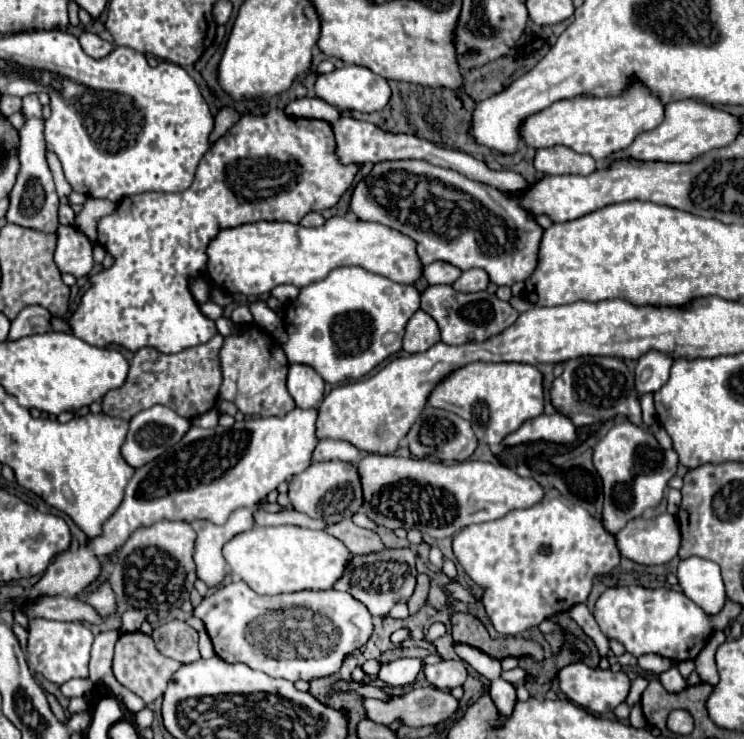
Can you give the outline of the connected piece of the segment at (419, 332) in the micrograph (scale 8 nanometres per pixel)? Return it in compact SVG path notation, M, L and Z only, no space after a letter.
M418 310L406 324L406 334L402 342L402 350L408 354L426 352L426 348L440 342L438 324L422 310Z

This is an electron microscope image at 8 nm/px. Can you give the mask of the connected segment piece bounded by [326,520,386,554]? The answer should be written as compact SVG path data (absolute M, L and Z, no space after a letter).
M342 520L338 524L330 524L326 528L326 532L336 536L338 540L342 540L350 548L352 554L370 554L370 552L380 552L382 548L386 548L374 530L360 528L352 520Z

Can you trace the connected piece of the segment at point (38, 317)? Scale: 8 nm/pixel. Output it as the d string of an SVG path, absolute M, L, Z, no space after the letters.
M26 306L16 320L12 320L8 340L20 340L32 334L44 334L50 330L50 312L42 306Z

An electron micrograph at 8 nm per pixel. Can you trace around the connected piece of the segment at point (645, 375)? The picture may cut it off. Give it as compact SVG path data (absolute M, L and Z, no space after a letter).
M658 350L646 352L638 360L636 370L634 370L636 372L636 390L638 390L638 394L660 390L668 380L668 372L670 372L672 362L674 362L674 358L666 352L658 352Z

